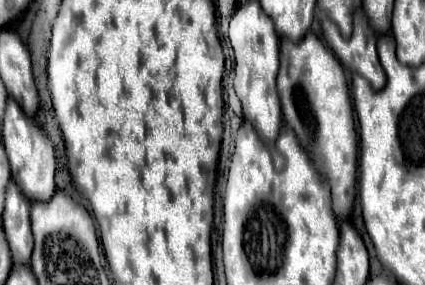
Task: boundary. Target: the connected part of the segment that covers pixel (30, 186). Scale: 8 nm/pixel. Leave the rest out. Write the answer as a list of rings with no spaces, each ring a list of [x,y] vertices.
[[[13,97],[7,99],[3,118],[3,147],[11,163],[11,175],[25,197],[31,201],[49,201],[55,193],[55,147],[45,131],[37,123],[33,123],[33,119],[27,117],[23,109],[19,109],[19,103]]]

